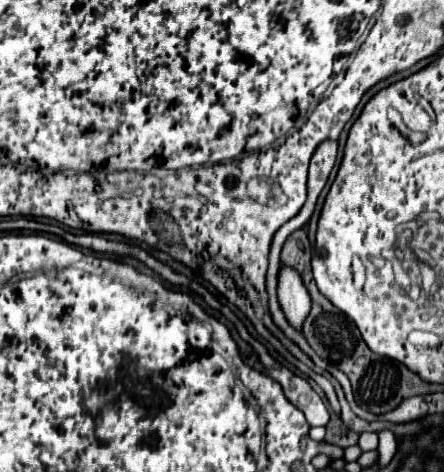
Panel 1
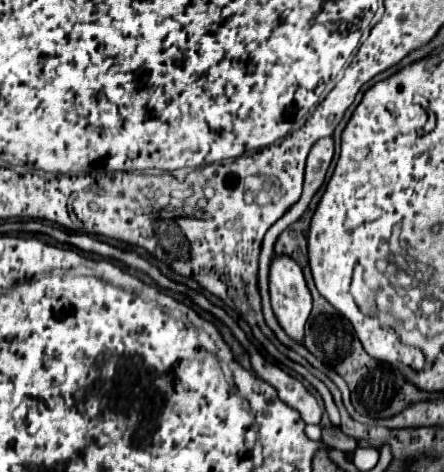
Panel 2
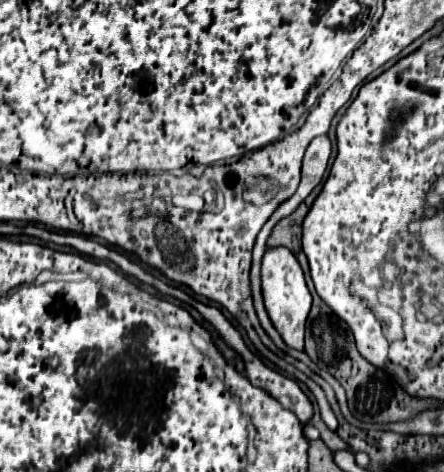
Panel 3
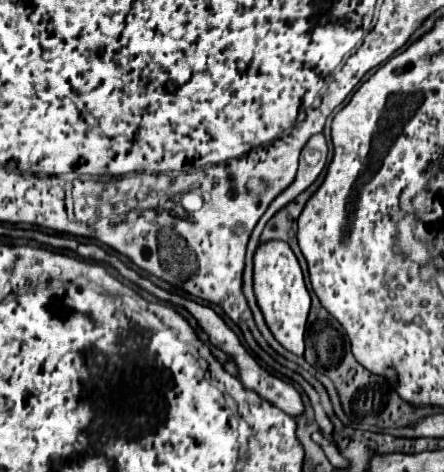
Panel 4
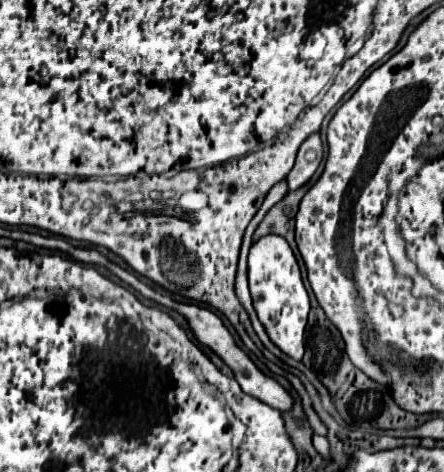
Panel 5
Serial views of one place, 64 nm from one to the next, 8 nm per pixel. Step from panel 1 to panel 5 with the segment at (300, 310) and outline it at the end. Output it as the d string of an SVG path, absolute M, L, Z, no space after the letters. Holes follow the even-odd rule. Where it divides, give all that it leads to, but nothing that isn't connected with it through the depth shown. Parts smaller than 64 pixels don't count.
M270 234L252 244L248 256L248 280L254 308L270 340L290 358L302 360L306 350L304 334L310 310L310 298L304 288L300 266L294 258L294 252L284 238ZM262 268L266 270L262 272Z

